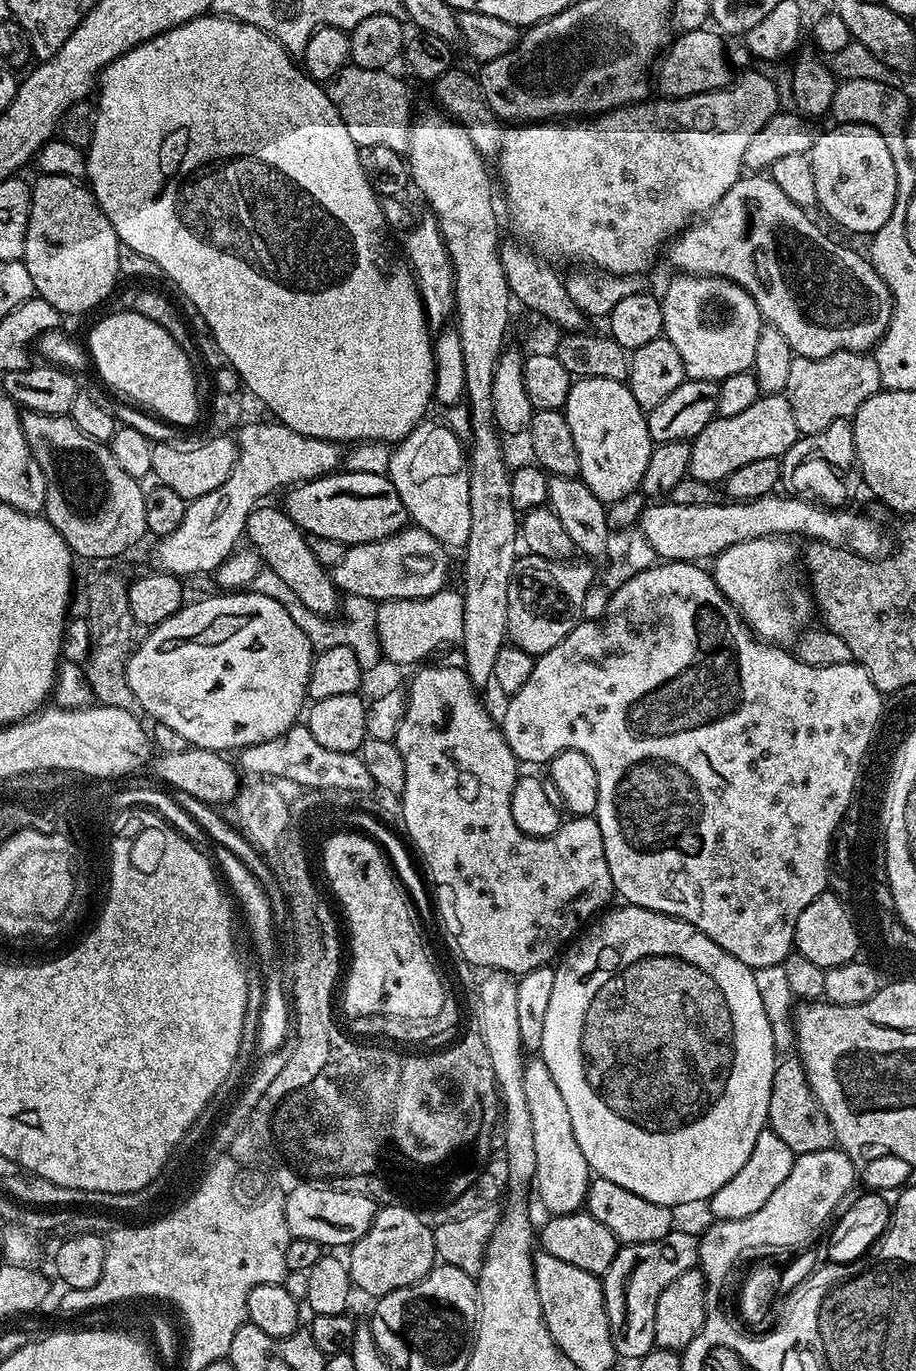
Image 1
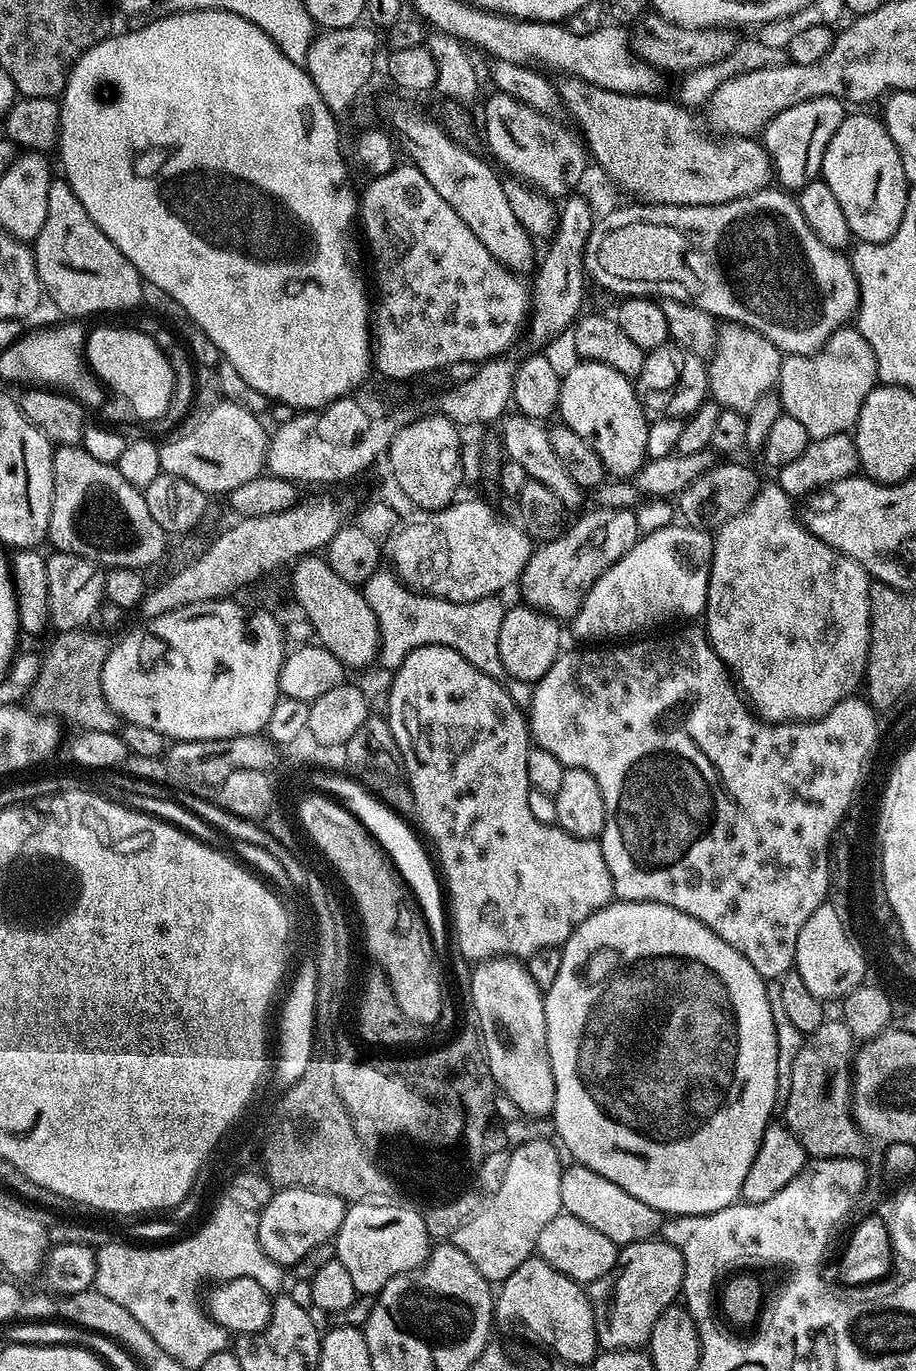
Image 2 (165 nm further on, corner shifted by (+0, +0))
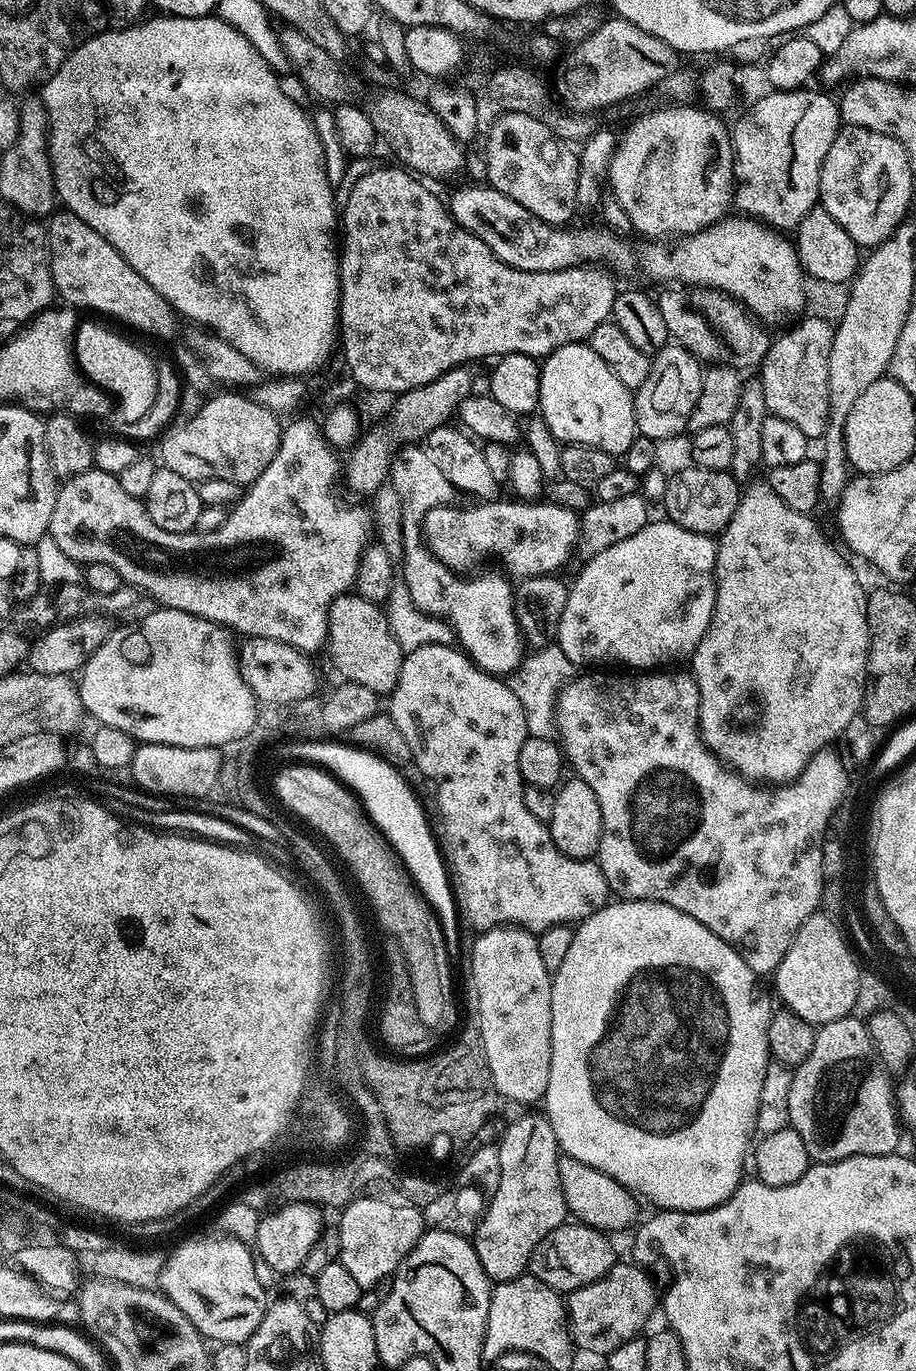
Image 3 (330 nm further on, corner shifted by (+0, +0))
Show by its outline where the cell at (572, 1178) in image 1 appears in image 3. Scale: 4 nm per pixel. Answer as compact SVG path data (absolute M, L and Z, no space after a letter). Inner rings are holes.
M497 926L481 931L480 936L472 944L472 985L471 991L476 995L476 1014L481 1030L482 1046L484 1047L486 1062L488 1063L492 1081L496 1091L506 1094L510 1102L516 1100L520 1104L532 1104L543 1101L548 1092L550 1082L550 1062L552 1061L552 977L553 973L546 970L542 962L542 954L538 954L538 939L528 929L519 926Z

